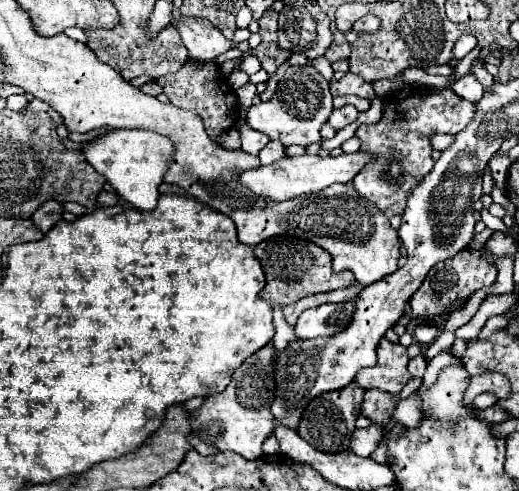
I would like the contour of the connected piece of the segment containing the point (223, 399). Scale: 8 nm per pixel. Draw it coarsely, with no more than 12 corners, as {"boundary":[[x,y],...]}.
{"boundary":[[274,348],[242,362],[190,412],[200,454],[262,456],[278,420]]}

